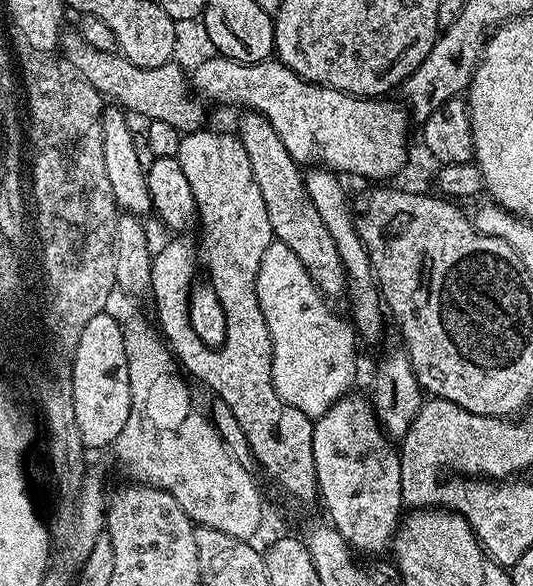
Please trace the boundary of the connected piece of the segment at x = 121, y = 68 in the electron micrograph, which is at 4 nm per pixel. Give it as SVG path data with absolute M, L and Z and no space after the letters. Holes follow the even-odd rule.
M70 29L60 40L61 54L91 83L107 100L125 109L131 116L143 115L143 120L168 121L177 131L189 133L203 130L206 111L203 100L196 97L191 80L171 61L163 67L144 69L132 65L121 53L100 53L84 41L77 30ZM134 114L134 115L133 115Z

